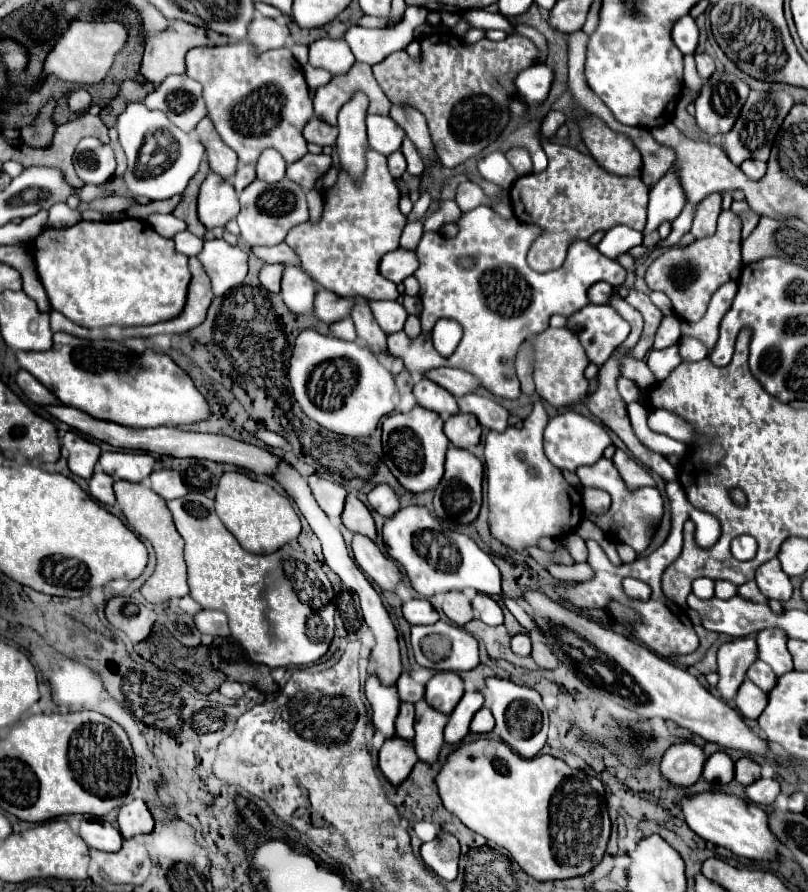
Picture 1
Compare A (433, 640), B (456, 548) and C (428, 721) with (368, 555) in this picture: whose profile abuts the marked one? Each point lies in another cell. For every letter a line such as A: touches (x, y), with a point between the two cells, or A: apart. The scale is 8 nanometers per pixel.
A: apart
B: touches (396, 563)
C: apart

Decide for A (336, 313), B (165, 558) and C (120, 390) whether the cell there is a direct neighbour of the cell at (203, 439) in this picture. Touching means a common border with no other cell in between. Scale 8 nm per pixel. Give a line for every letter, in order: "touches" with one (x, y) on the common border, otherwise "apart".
A: apart
B: apart
C: touches (116, 421)

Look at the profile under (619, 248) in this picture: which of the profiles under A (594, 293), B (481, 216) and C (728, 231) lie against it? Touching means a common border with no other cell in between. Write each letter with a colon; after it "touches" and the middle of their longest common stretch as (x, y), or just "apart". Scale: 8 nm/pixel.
A: apart
B: touches (604, 254)
C: apart

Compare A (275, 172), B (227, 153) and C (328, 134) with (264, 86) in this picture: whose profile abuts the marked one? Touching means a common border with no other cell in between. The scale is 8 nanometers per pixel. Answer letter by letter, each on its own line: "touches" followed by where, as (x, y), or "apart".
A: touches (276, 150)
B: touches (220, 136)
C: touches (302, 129)

